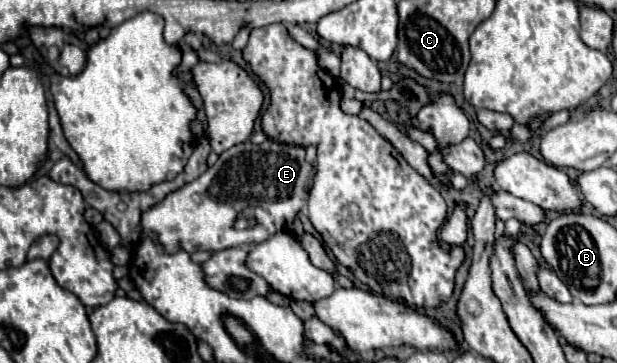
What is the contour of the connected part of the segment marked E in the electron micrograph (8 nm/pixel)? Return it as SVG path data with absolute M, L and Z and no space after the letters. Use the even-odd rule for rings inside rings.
M266 139L262 145L254 145L250 141L234 145L232 149L222 153L220 159L212 167L208 167L206 173L202 173L198 179L186 183L184 187L176 189L174 193L166 195L160 203L144 211L140 217L140 237L154 239L158 245L162 245L164 253L222 251L230 247L260 243L274 235L276 231L288 229L298 211L302 209L306 187L312 185L314 177L314 167L306 163L304 155L306 155L304 147L276 143L272 139ZM238 217L256 217L258 225L252 229L238 231L232 227Z

